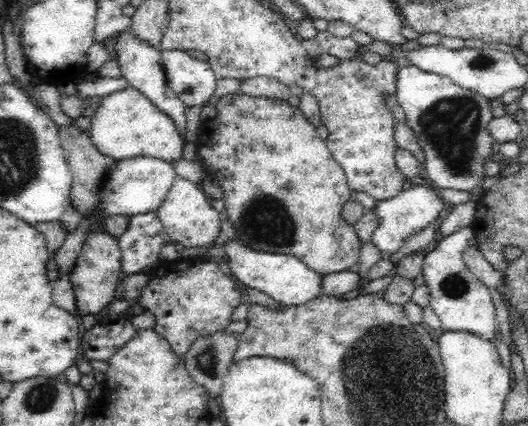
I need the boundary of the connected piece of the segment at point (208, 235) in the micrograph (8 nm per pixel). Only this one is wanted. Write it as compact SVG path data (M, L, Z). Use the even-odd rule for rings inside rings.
M178 175L156 212L171 241L181 243L184 247L200 247L205 250L214 245L214 240L220 233L221 216L218 208L213 206L212 200L198 184Z

